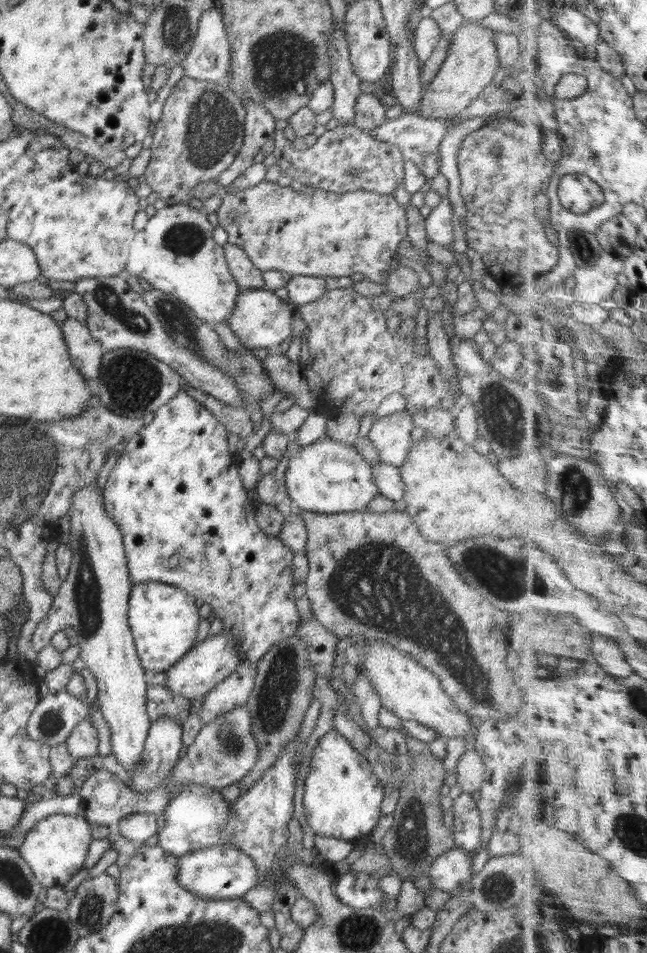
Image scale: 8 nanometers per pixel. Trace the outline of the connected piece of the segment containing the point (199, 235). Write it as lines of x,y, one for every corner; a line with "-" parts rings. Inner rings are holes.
186,203
168,205
166,208
158,210
145,227
135,233
130,247
130,261
126,266
134,278
140,276
155,290
175,296
188,308
191,308
201,321
211,325
228,322
237,296
242,290
235,283
234,277
229,271
223,246
213,239
213,229
214,227
208,221
207,214
203,210
196,210

